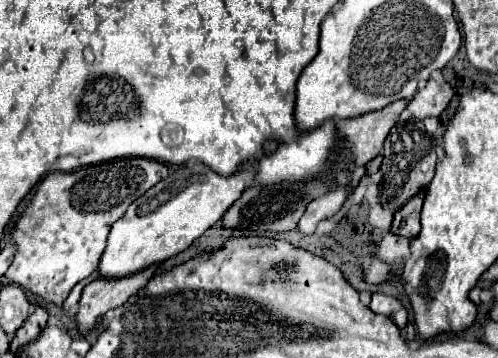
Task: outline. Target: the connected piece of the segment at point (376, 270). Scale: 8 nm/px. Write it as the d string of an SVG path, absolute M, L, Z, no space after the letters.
M372 258L370 266L366 266L366 280L372 282L372 284L380 284L384 280L390 278L390 270L388 270L388 264L378 260L378 258Z

